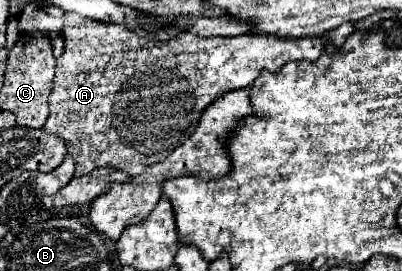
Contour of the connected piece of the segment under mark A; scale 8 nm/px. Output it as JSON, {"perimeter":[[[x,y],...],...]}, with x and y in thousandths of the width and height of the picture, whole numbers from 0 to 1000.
{"perimeter":[[[224,66],[164,81],[154,140],[159,192],[134,244],[109,480],[164,517],[169,568],[189,605],[189,649],[209,649],[264,613],[308,627],[328,657],[343,649],[368,605],[408,590],[433,546],[443,546],[443,531],[453,531],[453,517],[478,502],[498,421],[542,354],[632,310],[652,258],[687,266],[716,229],[791,221],[806,177],[796,133],[741,148],[682,148],[677,133],[622,125],[582,140],[498,140],[473,118],[453,118],[418,155],[403,155],[388,133],[348,133],[313,96],[254,89]]]}

